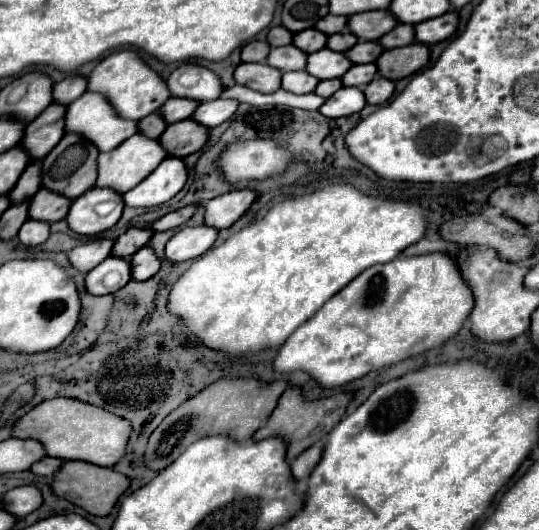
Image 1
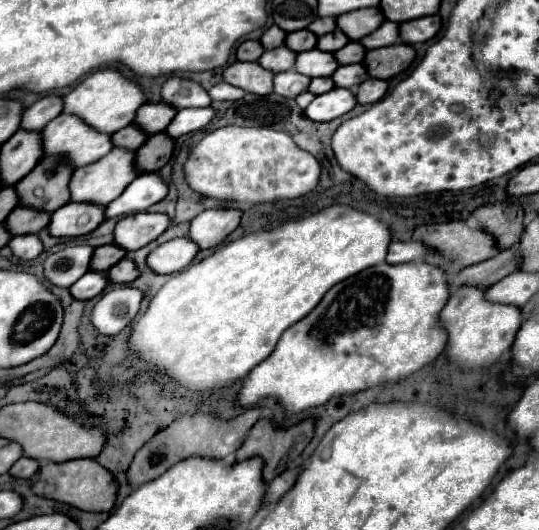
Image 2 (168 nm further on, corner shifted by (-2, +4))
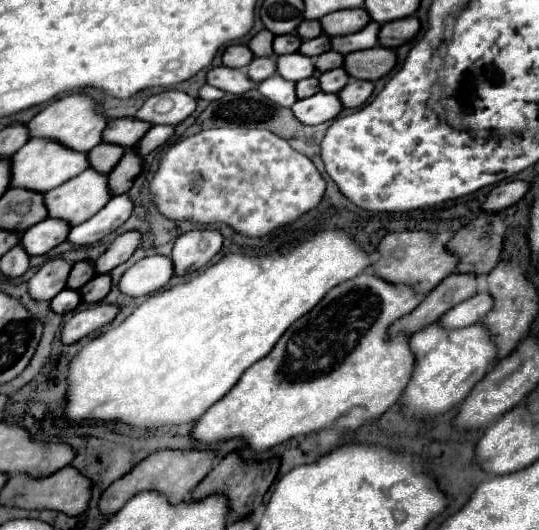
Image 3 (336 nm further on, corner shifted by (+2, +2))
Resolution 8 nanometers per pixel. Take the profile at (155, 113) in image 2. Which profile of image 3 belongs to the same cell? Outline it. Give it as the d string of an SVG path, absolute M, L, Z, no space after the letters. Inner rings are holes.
M117 118L109 120L103 130L103 142L119 144L123 148L133 148L137 140L151 128L151 124L141 124L133 118Z

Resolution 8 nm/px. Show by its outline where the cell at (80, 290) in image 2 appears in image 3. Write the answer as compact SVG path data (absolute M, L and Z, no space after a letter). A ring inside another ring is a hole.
M65 288L63 292L59 292L59 294L49 302L51 310L53 310L55 314L61 314L61 316L73 312L79 304L81 304L79 292L77 292L77 290L69 290L69 288Z

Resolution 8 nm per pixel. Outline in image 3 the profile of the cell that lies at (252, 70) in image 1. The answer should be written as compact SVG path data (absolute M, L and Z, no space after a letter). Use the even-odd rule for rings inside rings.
M219 66L219 68L211 68L207 72L207 84L215 86L223 92L231 92L231 94L241 94L251 90L255 84L245 76L243 70L235 70L235 68L227 68L227 66Z

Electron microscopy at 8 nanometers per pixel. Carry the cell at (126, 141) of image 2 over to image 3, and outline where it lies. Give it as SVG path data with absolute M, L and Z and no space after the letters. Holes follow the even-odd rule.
M97 144L93 150L87 152L87 158L89 158L89 166L97 172L103 172L103 174L109 174L111 168L115 168L115 164L121 160L123 156L123 148L121 146L111 146L111 144Z

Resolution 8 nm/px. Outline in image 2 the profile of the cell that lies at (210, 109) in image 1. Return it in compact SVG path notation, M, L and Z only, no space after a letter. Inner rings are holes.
M183 108L177 112L177 116L167 126L167 134L171 138L179 138L183 134L195 132L205 128L215 118L215 108Z

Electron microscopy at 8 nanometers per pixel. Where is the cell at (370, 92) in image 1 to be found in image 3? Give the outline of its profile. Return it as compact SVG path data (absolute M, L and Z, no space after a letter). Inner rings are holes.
M351 78L349 84L337 96L345 108L359 108L369 100L371 94L373 94L373 82Z

